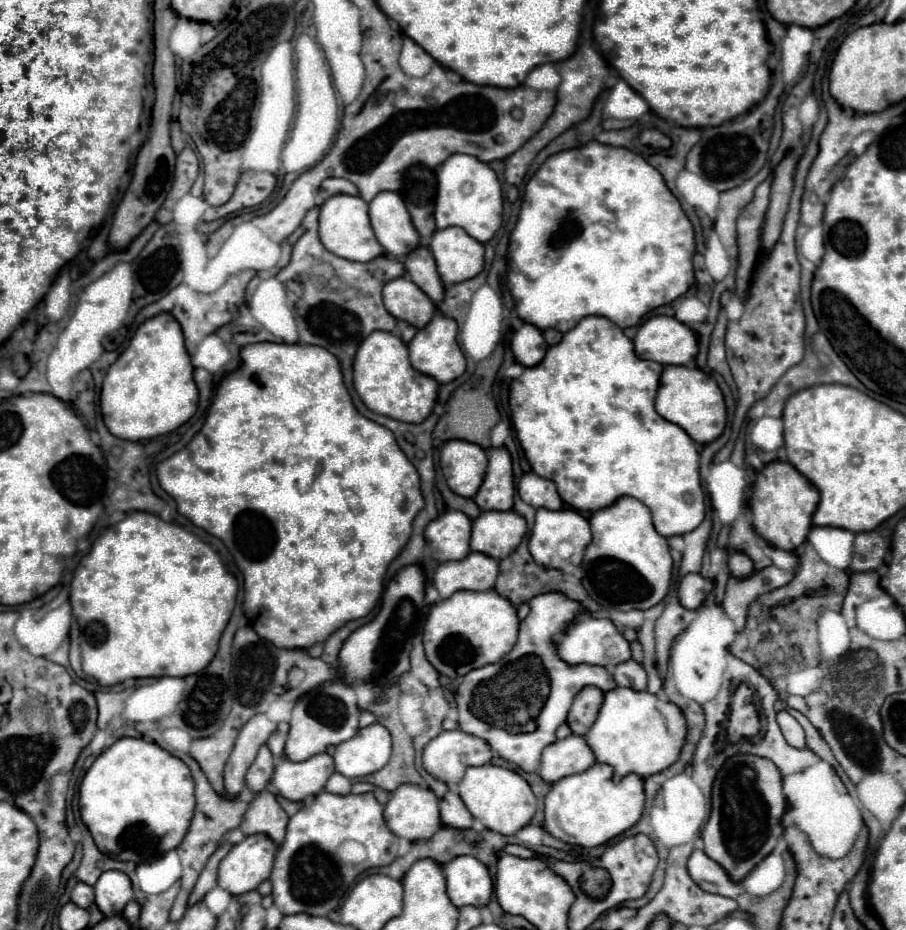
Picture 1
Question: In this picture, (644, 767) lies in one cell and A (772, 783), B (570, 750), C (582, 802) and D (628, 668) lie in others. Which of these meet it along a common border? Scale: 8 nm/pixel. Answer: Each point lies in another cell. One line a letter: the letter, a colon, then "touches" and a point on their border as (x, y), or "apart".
A: apart
B: touches (590, 748)
C: touches (613, 772)
D: touches (631, 688)

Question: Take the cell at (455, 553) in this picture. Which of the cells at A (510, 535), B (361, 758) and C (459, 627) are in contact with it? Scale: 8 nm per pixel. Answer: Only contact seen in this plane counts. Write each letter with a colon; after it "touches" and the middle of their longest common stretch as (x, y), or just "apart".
A: touches (470, 536)
B: apart
C: apart

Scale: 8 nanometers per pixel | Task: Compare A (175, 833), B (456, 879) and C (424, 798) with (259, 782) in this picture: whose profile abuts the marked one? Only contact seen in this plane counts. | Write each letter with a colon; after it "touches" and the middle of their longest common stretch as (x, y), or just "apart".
A: apart
B: apart
C: apart

